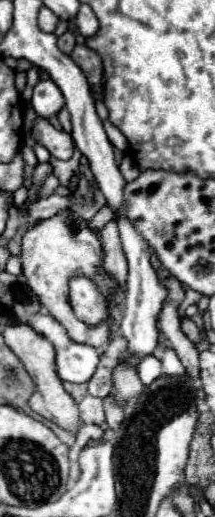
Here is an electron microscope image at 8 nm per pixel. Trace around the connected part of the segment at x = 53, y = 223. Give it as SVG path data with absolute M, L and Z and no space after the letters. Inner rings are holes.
M70 210L60 212L58 216L52 216L50 220L42 220L38 222L32 230L28 230L24 234L22 240L22 268L24 268L24 276L26 282L30 284L30 288L36 292L36 296L40 298L40 304L68 330L70 338L74 342L80 344L90 344L98 350L104 350L110 342L110 318L100 322L98 326L88 326L82 320L76 318L72 306L70 306L70 278L74 276L86 276L90 278L100 294L106 298L108 302L108 310L112 308L112 300L114 294L118 290L118 284L114 280L114 276L110 276L104 268L102 268L102 246L98 236L88 228L88 224L82 218L76 218Z

